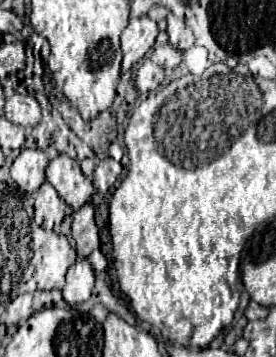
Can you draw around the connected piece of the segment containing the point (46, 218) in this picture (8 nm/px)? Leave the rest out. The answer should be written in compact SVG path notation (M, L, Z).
M44 182L36 190L36 202L34 202L34 220L44 228L54 228L62 222L66 216L66 202L58 196L54 186L50 182Z

